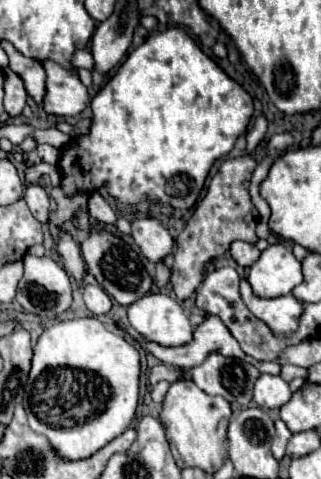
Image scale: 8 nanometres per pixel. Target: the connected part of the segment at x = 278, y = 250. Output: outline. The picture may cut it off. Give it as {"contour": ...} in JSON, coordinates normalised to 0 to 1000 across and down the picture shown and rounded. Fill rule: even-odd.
{"contour":[[[860,507],[816,524],[766,582],[785,595],[791,616],[822,624],[879,620],[941,591],[935,545],[910,532],[910,516]]]}

